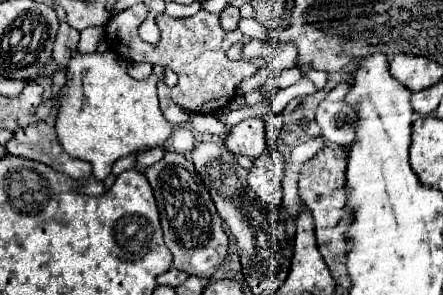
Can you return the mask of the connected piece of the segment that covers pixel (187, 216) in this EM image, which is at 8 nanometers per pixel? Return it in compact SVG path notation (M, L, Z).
M166 151L166 155L144 171L160 211L164 243L174 257L174 267L188 273L210 279L222 265L228 251L228 235L222 227L222 219L216 213L214 201L206 191L200 175L196 173L192 161L176 151Z

